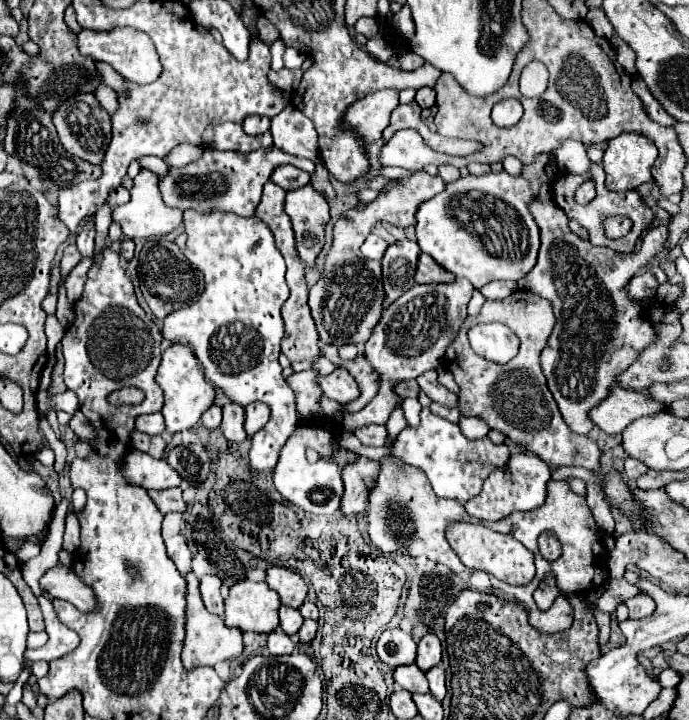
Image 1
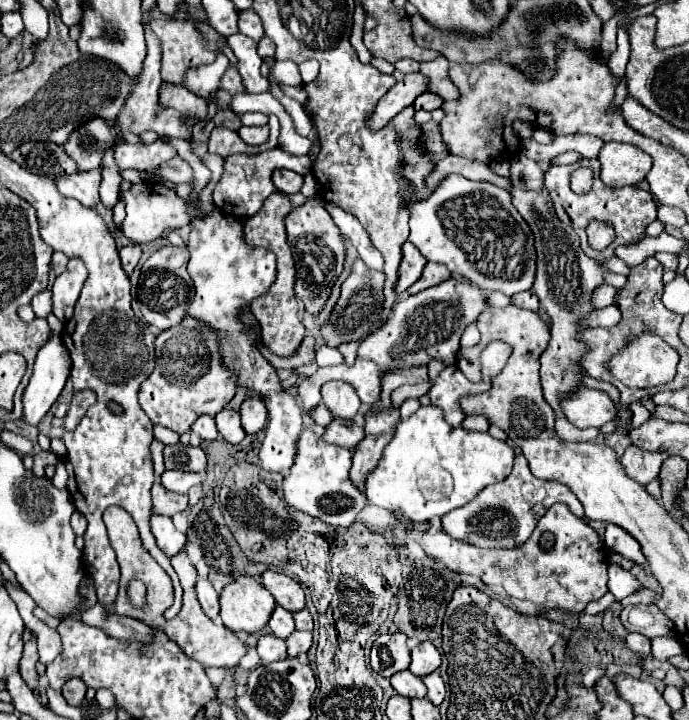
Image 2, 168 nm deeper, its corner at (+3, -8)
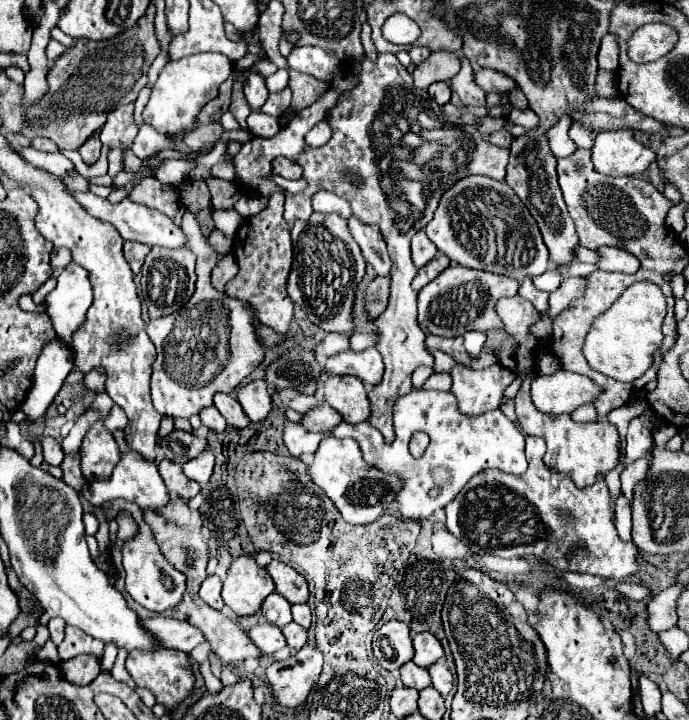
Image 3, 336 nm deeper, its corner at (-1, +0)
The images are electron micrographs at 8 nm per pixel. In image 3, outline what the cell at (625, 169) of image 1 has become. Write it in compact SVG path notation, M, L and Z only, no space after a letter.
M629 130L599 132L593 140L591 162L593 168L607 176L637 176L649 168L655 152L635 140Z

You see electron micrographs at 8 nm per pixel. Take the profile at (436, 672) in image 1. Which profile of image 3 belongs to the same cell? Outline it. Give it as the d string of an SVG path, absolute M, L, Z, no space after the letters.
M439 660L435 666L429 668L429 674L433 680L433 688L437 688L441 692L441 696L447 696L453 686L453 676L451 676L447 664L443 660Z

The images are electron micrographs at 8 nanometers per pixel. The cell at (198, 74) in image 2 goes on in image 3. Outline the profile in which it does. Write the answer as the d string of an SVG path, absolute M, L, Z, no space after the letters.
M193 54L181 60L169 60L151 88L149 102L143 110L145 124L165 136L189 134L197 126L197 114L209 100L219 96L219 86L229 78L231 70L233 62L223 54Z

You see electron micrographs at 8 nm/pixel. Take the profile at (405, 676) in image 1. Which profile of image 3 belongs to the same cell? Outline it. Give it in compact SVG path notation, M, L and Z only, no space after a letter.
M407 662L401 666L401 682L403 682L403 686L415 688L415 690L423 690L423 688L431 686L429 672L413 662Z

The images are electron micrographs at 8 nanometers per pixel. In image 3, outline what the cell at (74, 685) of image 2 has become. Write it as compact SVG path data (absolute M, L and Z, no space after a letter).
M79 654L67 662L61 662L61 670L69 682L85 686L101 672L101 656Z

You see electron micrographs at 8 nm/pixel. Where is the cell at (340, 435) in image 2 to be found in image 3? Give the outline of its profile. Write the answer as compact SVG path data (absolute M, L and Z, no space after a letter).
M321 404L321 406L305 412L303 418L301 418L303 428L307 428L309 432L329 432L341 420L343 418L339 416L339 412L335 412L329 404Z

